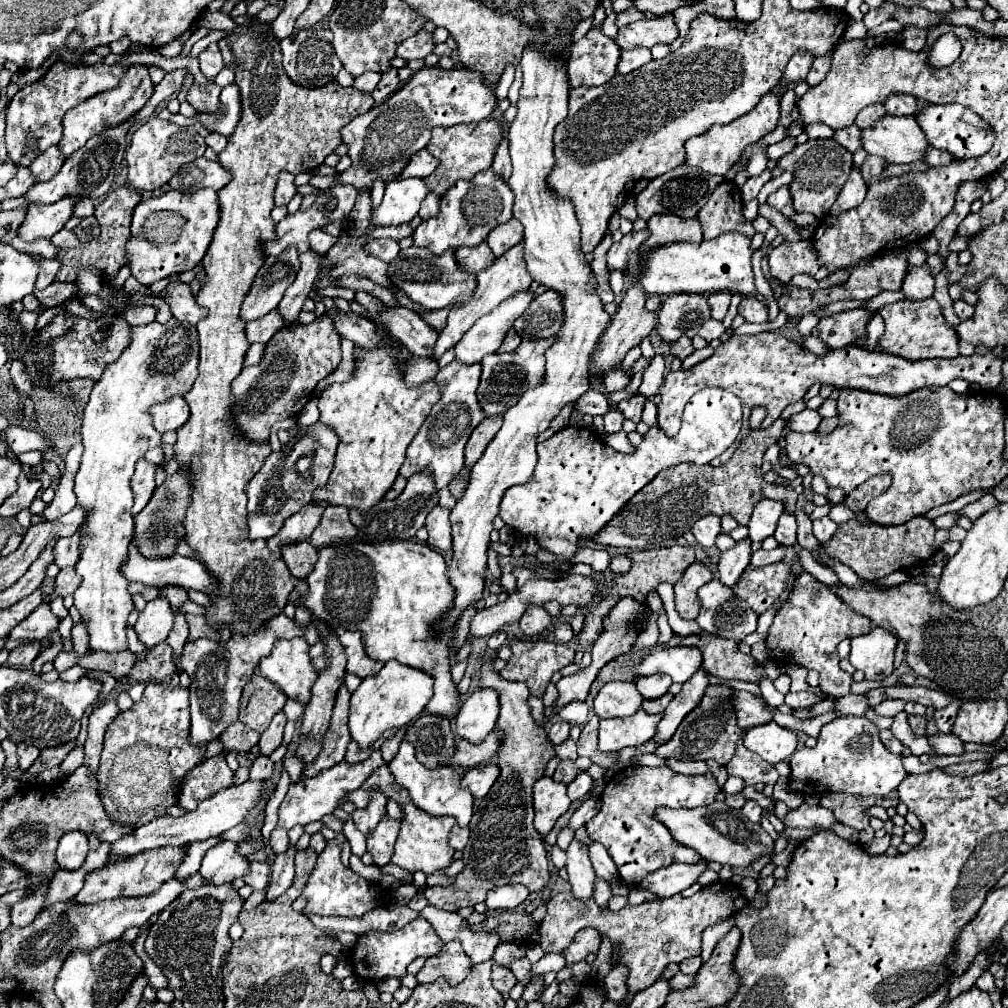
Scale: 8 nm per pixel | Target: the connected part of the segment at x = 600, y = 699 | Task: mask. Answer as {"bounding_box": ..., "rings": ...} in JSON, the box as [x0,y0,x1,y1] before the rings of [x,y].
{"bounding_box":[593,681,643,719],"rings":[[[613,681],[601,687],[601,691],[595,697],[593,709],[599,719],[611,719],[633,715],[637,709],[641,709],[641,703],[643,697],[637,691],[635,683]]]}

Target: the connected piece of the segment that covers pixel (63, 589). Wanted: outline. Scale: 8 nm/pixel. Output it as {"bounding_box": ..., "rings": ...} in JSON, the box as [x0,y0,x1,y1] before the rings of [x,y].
{"bounding_box":[51,567,81,599],"rings":[[[65,567],[65,569],[61,569],[61,573],[55,577],[55,591],[53,591],[51,599],[55,599],[57,595],[61,595],[61,597],[73,595],[79,585],[81,585],[81,577],[75,573],[75,567]]]}

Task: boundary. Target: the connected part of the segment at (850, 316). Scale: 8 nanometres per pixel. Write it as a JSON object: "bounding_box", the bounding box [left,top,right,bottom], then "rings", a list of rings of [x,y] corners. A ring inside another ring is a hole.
{"bounding_box":[819,309,875,349],"rings":[[[853,309],[847,313],[835,313],[819,321],[819,339],[831,349],[843,349],[855,345],[859,337],[867,337],[867,323],[875,313],[867,309]]]}

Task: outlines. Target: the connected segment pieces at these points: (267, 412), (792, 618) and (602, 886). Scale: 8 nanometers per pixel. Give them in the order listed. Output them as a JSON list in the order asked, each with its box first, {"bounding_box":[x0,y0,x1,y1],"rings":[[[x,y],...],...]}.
[{"bounding_box":[233,315,341,441],"rings":[[[325,315],[309,325],[293,323],[275,333],[267,343],[259,365],[245,367],[241,371],[237,381],[233,381],[233,395],[237,397],[237,425],[251,437],[251,441],[267,441],[273,423],[297,417],[303,411],[317,383],[339,367],[339,341],[341,337],[333,329],[333,321]]]},{"bounding_box":[765,573,869,697],"rings":[[[801,573],[793,583],[793,591],[787,603],[779,609],[773,625],[769,627],[765,645],[777,663],[785,663],[787,659],[787,663],[797,663],[805,669],[817,671],[821,691],[827,695],[843,697],[851,691],[849,685],[853,677],[839,667],[837,645],[843,639],[863,635],[869,629],[869,617],[849,609],[849,605],[845,605],[839,597],[833,597],[833,593],[829,593],[829,589],[825,589],[825,585],[813,579],[809,573]]]},{"bounding_box":[593,877,613,907],"rings":[[[597,877],[597,881],[595,881],[595,893],[593,893],[595,903],[597,903],[599,907],[607,907],[607,901],[609,901],[611,895],[613,895],[613,893],[611,893],[611,889],[609,889],[609,883]]]}]

